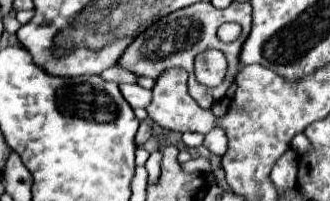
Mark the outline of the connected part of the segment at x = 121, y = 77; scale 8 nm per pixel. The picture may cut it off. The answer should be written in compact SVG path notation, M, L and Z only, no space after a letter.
M111 67L111 69L103 71L101 77L107 81L115 81L115 83L137 83L137 75L123 67Z

